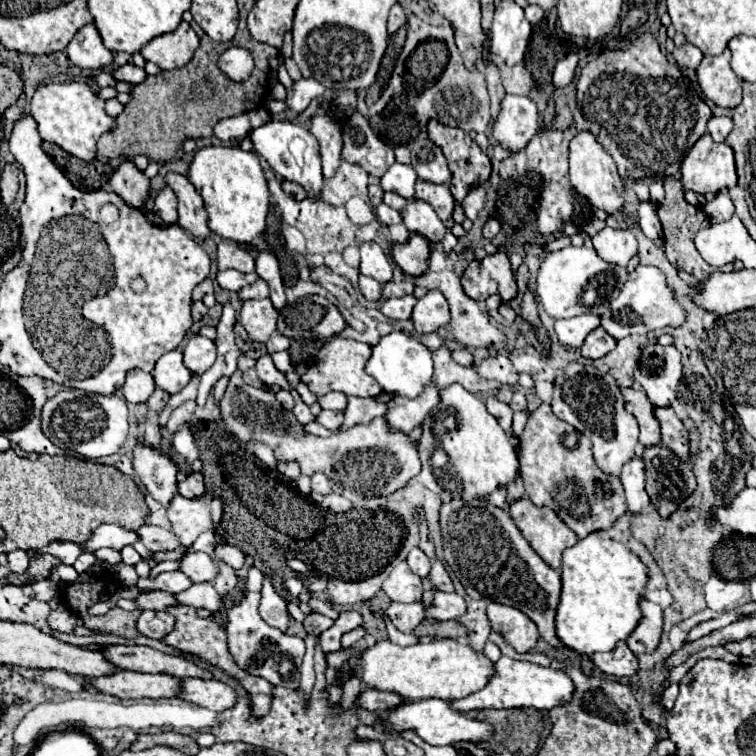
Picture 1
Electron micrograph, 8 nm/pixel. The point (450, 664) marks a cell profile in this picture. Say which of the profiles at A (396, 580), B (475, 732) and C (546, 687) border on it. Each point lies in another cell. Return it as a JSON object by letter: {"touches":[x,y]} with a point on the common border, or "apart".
{"A":"apart","B":{"touches":[430,698]},"C":{"touches":[477,690]}}

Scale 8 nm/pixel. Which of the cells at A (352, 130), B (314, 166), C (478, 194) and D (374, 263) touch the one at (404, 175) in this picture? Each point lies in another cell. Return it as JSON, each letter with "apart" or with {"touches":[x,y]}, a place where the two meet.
{"A":{"touches":[385,171]},"B":"apart","C":"apart","D":"apart"}

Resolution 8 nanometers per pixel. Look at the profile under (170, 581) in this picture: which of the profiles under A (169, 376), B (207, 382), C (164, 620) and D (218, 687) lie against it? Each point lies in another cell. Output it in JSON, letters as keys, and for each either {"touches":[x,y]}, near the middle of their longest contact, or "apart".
{"A":"apart","B":"apart","C":"apart","D":"apart"}

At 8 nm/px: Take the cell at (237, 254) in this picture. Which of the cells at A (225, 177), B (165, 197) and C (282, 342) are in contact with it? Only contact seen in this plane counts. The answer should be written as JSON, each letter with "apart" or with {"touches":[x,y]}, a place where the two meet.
{"A":{"touches":[235,242]},"B":"apart","C":"apart"}

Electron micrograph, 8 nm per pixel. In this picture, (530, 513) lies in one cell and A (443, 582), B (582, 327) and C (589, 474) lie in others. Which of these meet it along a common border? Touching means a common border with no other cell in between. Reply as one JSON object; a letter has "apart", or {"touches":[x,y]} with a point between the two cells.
{"A":"apart","B":"apart","C":{"touches":[555,514]}}

